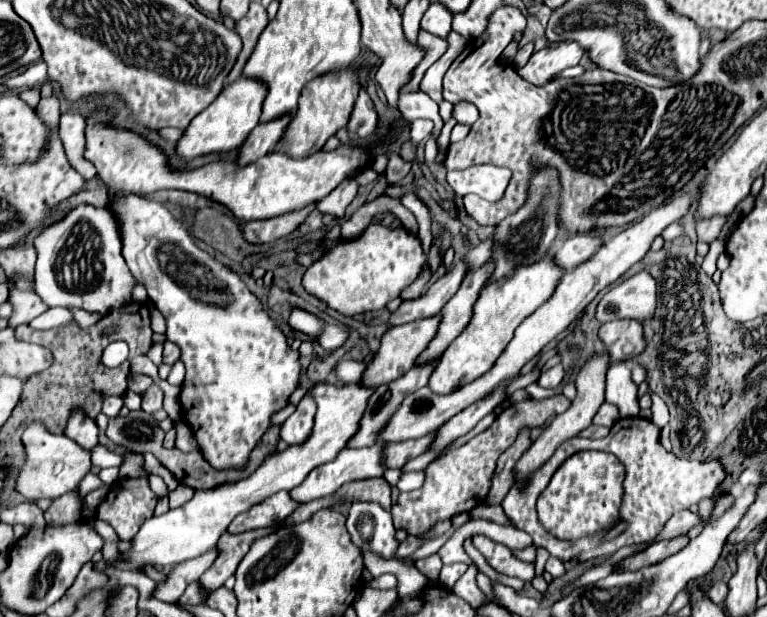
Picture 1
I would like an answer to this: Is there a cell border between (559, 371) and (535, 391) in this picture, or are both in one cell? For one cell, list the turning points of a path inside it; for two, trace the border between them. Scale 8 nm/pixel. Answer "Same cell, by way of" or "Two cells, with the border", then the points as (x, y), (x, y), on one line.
Two cells, with the border (536, 383), (541, 388), (555, 390), (559, 387), (559, 385), (562, 383), (564, 379)

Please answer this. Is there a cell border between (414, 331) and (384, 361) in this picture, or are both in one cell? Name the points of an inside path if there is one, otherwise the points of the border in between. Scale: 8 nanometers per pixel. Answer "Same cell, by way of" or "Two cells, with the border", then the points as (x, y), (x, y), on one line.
Same cell, by way of (403, 349)

